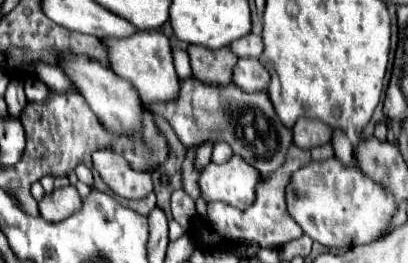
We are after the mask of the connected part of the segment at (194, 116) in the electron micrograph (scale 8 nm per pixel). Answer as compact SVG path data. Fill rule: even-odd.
M190 78L182 82L180 98L176 102L154 104L150 108L172 124L186 148L198 146L202 142L228 142L234 154L244 158L264 176L268 176L284 164L288 148L292 146L292 130L278 120L266 92L248 94L236 84L218 86ZM178 118L186 118L188 122L174 122Z

